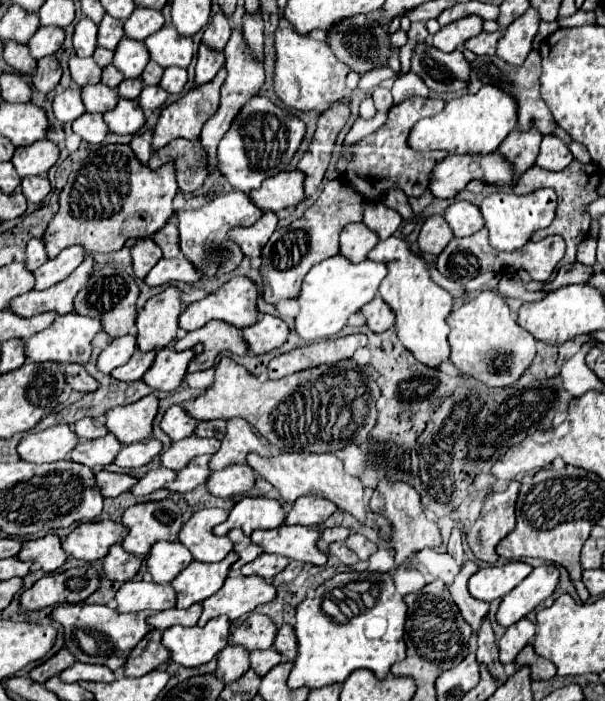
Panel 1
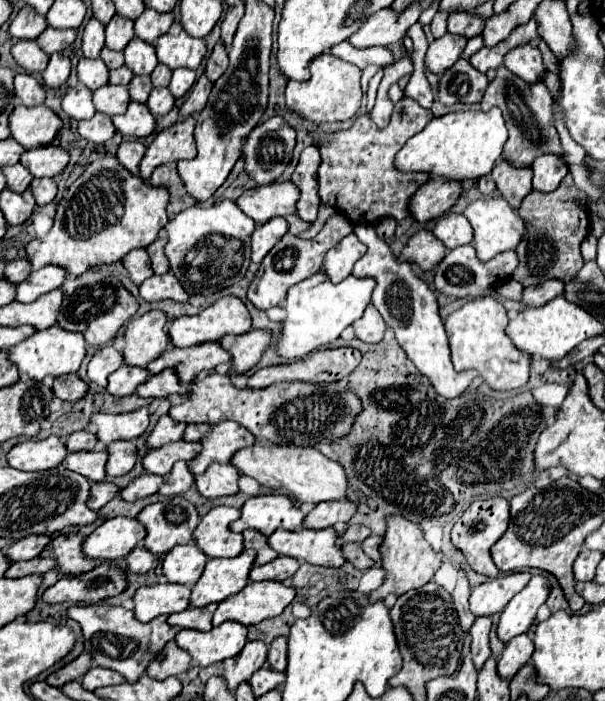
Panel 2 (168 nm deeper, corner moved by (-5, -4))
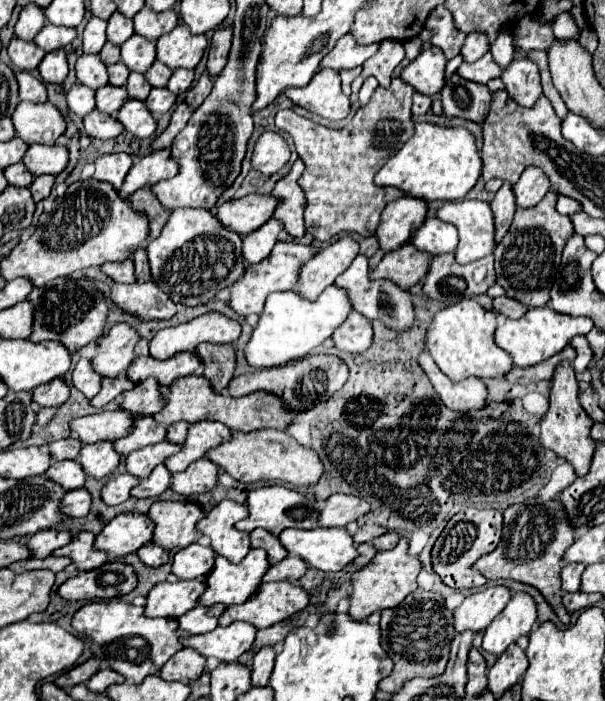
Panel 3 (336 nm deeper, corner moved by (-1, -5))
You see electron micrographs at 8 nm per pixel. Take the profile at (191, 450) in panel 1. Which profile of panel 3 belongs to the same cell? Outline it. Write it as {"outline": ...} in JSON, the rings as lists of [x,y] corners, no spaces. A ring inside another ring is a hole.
{"outline":[[[161,442],[155,446],[135,450],[125,460],[127,472],[137,478],[147,478],[151,474],[151,468],[155,468],[157,464],[163,464],[163,460],[167,460],[167,456],[173,456],[175,452],[179,452],[179,448],[183,448],[183,446],[171,444],[171,442]]]}

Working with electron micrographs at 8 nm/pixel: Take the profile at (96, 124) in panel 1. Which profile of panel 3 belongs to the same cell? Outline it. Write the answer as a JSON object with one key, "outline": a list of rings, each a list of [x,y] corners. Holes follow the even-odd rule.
{"outline":[[[93,110],[91,114],[87,114],[83,118],[83,126],[85,126],[85,134],[91,138],[99,138],[99,140],[109,140],[121,134],[123,126],[109,114],[103,114],[99,110]]]}

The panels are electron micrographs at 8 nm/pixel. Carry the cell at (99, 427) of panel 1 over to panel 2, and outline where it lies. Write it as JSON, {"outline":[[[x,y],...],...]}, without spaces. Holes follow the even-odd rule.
{"outline":[[[79,431],[79,433],[73,433],[67,437],[65,441],[65,447],[69,453],[75,453],[75,451],[93,451],[95,449],[95,435],[93,433],[87,433],[87,431]]]}

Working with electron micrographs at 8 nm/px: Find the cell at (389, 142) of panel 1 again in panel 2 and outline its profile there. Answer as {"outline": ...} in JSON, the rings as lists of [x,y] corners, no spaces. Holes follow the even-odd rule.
{"outline":[[[403,97],[395,103],[393,115],[387,127],[379,129],[369,115],[359,115],[355,123],[345,129],[331,133],[327,137],[327,143],[319,143],[321,153],[321,165],[317,171],[319,181],[319,199],[323,205],[331,205],[335,211],[345,215],[353,225],[367,223],[375,225],[385,217],[393,217],[395,221],[401,221],[409,215],[407,203],[409,197],[429,181],[429,175],[421,173],[401,173],[395,171],[393,159],[397,151],[425,129],[425,125],[431,121],[431,111],[423,109],[415,99]]]}

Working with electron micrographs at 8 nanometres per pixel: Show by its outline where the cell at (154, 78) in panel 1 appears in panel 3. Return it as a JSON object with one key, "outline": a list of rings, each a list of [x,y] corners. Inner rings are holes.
{"outline":[[[153,62],[153,66],[145,72],[145,78],[149,80],[151,86],[167,86],[171,74],[173,72],[163,62]]]}

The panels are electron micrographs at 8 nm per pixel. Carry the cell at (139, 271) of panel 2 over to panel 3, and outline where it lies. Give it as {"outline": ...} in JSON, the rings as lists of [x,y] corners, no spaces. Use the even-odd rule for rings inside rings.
{"outline":[[[127,258],[123,262],[107,262],[101,266],[101,270],[107,276],[111,276],[115,282],[123,282],[123,284],[135,282],[135,266],[133,266],[131,258]]]}

